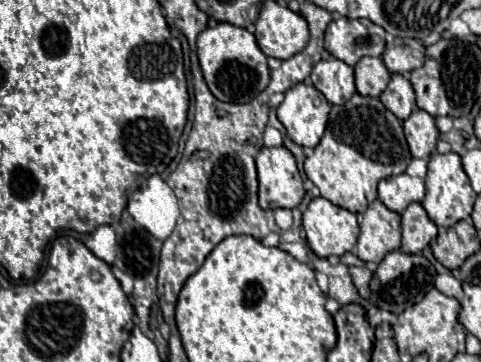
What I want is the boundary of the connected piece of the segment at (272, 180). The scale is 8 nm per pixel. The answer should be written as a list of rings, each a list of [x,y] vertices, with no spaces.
[[[264,147],[256,155],[258,205],[262,209],[294,209],[304,197],[302,177],[286,147]]]

